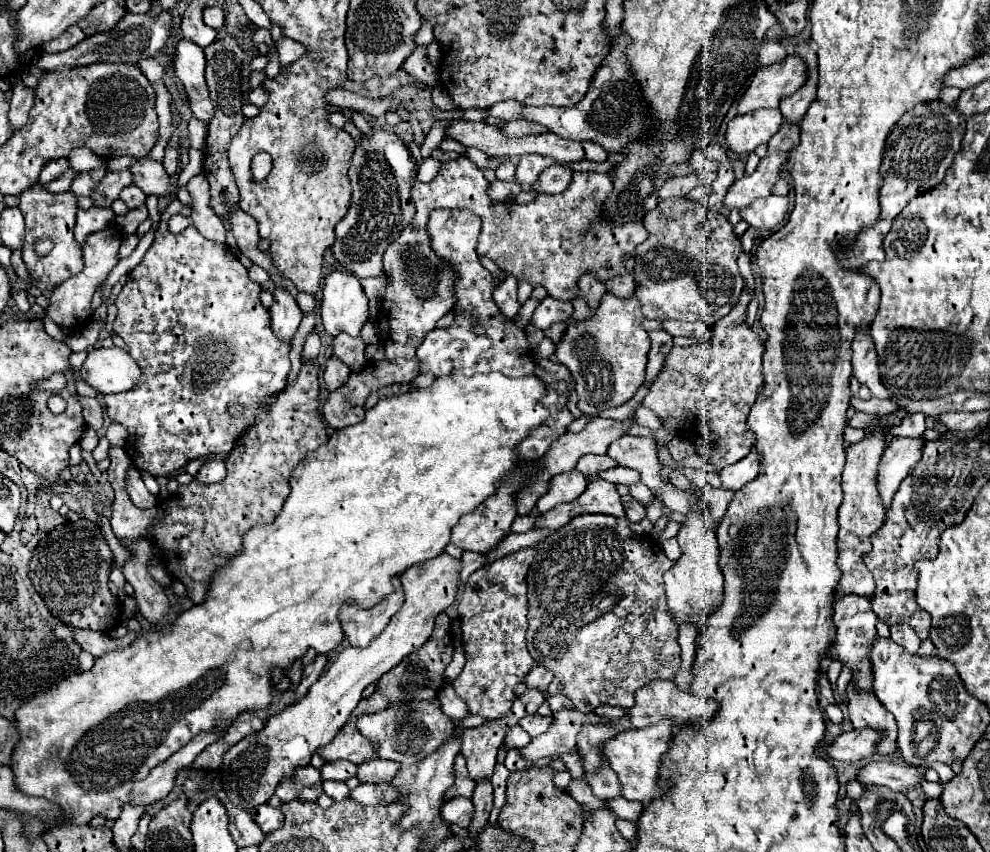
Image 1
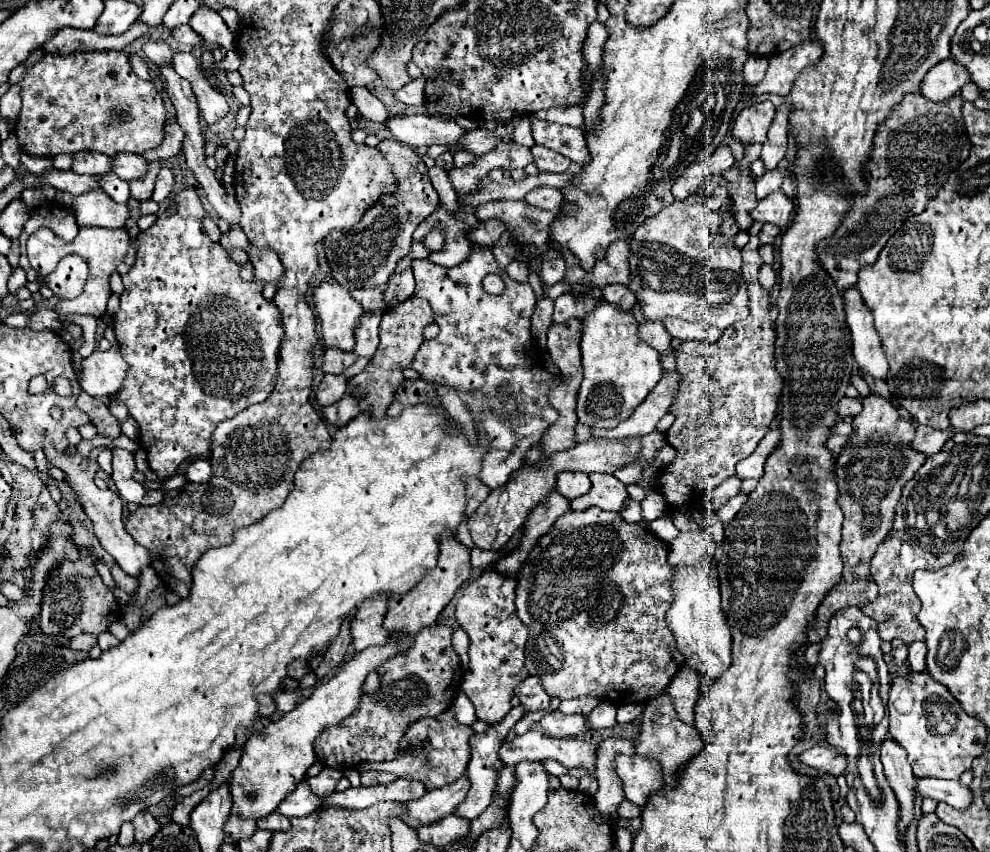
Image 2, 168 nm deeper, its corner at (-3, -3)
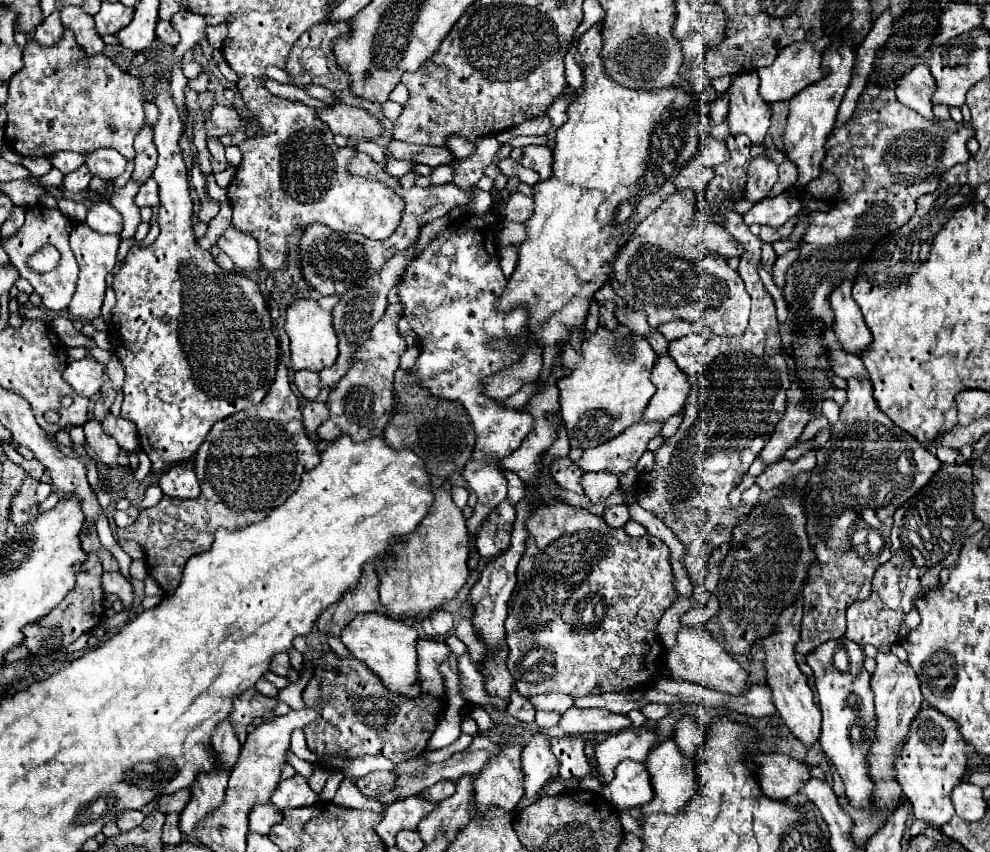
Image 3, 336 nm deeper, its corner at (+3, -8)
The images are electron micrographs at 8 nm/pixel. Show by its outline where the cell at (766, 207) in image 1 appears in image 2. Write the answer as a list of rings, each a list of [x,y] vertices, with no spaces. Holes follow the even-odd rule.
[[[777,190],[763,200],[759,200],[757,208],[751,210],[751,218],[757,222],[771,222],[779,228],[785,228],[791,220],[793,202],[783,194],[783,190]]]

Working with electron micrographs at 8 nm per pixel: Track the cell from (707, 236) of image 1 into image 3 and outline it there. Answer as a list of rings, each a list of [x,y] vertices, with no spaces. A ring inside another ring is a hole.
[[[691,189],[675,191],[671,199],[665,199],[647,219],[643,219],[627,241],[627,247],[619,251],[619,259],[615,259],[613,267],[613,289],[619,297],[625,299],[627,307],[635,311],[643,311],[647,315],[649,325],[655,329],[667,321],[697,321],[697,319],[707,319],[711,315],[711,331],[715,335],[723,337],[739,337],[747,329],[749,323],[749,307],[751,299],[745,289],[743,279],[735,269],[729,267],[727,259],[721,255],[709,251],[703,241],[701,241],[701,231],[693,223],[695,215],[695,193]]]

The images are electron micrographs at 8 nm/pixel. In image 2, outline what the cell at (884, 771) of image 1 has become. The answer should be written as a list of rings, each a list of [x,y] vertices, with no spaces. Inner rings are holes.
[[[921,778],[915,780],[915,788],[919,794],[935,798],[939,802],[947,802],[953,808],[967,808],[973,802],[973,794],[969,786],[963,786],[955,780],[937,780],[937,778]]]

